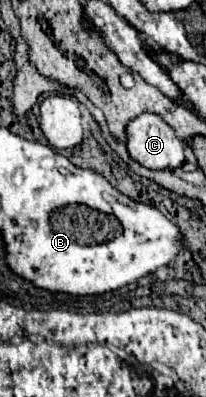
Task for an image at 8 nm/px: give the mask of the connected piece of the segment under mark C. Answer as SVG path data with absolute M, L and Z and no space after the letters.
M142 114L128 124L128 152L150 170L176 170L186 162L184 142L158 114Z

